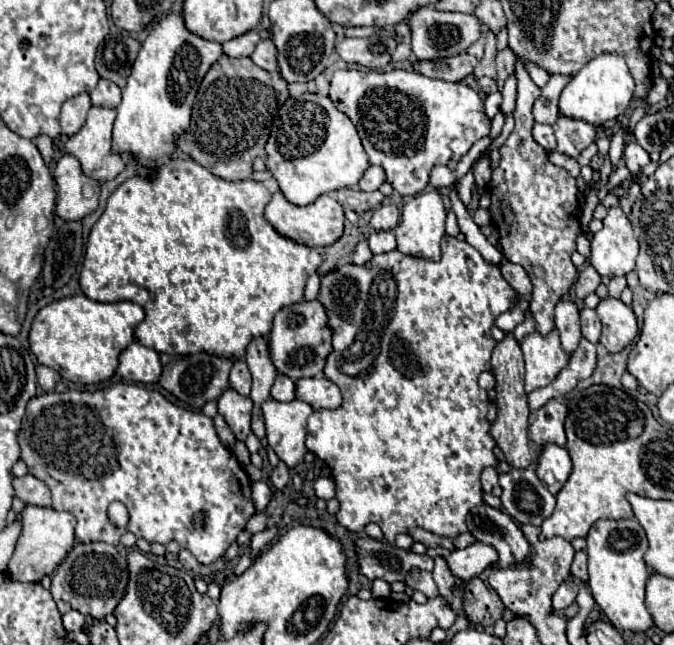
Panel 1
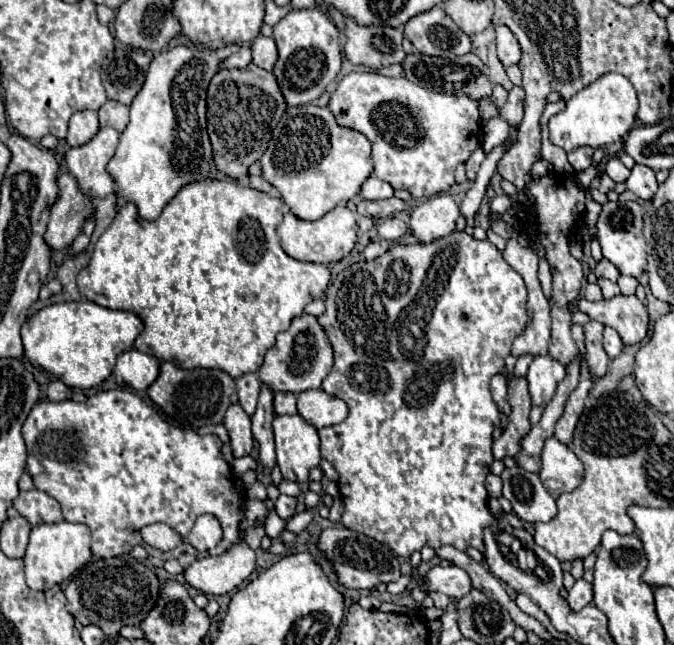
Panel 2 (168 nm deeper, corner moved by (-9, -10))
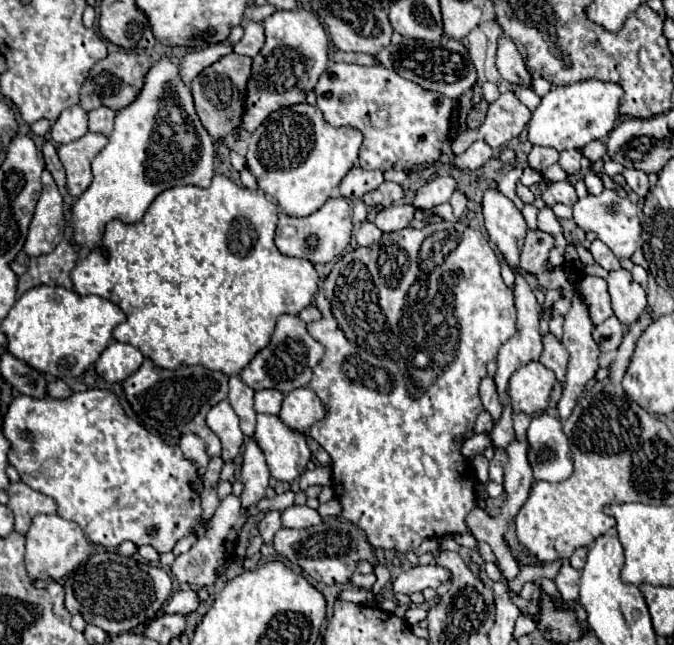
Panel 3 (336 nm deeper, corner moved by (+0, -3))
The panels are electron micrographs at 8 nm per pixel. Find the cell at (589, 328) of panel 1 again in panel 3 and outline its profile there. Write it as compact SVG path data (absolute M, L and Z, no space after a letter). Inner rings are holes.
M610 317L606 319L604 323L596 325L594 331L592 331L592 337L594 341L598 343L600 351L606 353L606 351L616 351L618 345L622 343L622 337L624 337L624 327L622 323L618 321L618 317Z

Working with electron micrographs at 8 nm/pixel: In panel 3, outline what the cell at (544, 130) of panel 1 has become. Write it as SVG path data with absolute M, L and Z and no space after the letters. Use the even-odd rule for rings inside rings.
M532 147L530 155L528 155L528 167L536 169L538 173L548 169L556 161L558 161L558 151L556 149L548 149L548 147Z

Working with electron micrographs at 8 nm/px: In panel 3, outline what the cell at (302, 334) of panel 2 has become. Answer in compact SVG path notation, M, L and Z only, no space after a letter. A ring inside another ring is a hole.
M280 315L276 321L276 329L272 335L272 341L268 347L264 347L246 367L246 371L240 373L240 379L254 391L260 389L278 389L284 395L306 387L312 377L312 369L318 365L318 361L324 355L324 347L312 339L312 335L306 329L306 323L296 315Z

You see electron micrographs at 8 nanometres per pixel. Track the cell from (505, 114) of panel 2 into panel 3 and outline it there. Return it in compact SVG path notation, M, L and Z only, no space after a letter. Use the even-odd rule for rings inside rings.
M514 91L502 93L494 103L490 103L488 113L480 129L458 133L451 140L454 154L463 153L463 142L486 141L490 147L504 147L510 139L518 137L520 131L530 121L530 109L514 95Z

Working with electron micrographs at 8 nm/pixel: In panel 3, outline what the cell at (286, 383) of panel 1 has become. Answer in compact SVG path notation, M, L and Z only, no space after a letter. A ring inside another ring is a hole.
M276 389L256 391L256 395L254 395L254 409L256 409L256 413L278 415L278 411L282 407L282 399L284 399L284 395L280 391L276 391Z

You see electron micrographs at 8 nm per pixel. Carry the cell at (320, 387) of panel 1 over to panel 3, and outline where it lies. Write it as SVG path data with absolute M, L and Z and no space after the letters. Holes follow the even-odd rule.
M310 387L294 389L284 397L282 409L278 417L284 421L286 427L298 433L308 433L308 429L326 417L326 407L322 405L320 397Z

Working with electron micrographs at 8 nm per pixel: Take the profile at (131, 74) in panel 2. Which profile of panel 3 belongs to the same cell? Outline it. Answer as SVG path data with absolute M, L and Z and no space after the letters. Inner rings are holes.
M110 51L108 57L94 63L94 67L88 73L88 79L82 85L80 91L82 109L92 111L98 107L108 107L114 113L118 113L120 109L128 107L136 99L136 93L140 93L140 89L144 87L144 77L150 67L152 67L152 59L146 53Z

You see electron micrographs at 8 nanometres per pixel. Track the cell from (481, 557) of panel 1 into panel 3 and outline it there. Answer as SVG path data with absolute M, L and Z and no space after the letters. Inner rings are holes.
M414 565L408 571L400 573L394 583L392 589L394 593L406 593L412 595L416 591L424 591L428 587L438 589L440 583L450 579L450 571L438 565Z

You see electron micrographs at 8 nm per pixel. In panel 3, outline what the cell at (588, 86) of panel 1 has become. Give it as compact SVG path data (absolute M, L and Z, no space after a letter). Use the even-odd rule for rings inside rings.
M588 79L566 87L556 87L542 97L542 103L532 111L528 123L528 141L540 147L554 147L556 151L564 149L582 149L594 139L606 137L618 117L618 101L622 97L622 87L616 83L606 83L600 79Z

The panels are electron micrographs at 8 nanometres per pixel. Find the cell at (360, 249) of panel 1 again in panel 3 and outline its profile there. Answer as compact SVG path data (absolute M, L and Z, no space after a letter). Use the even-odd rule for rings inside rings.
M364 221L364 223L360 225L360 229L356 231L356 243L358 243L360 247L374 245L380 237L382 237L382 231L380 231L374 223L370 223L370 221Z

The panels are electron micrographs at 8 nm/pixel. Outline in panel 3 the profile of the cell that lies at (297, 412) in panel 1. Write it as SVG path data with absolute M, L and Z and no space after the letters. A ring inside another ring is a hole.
M258 415L254 439L262 449L270 475L278 481L292 483L298 479L310 461L306 437L288 429L276 415Z

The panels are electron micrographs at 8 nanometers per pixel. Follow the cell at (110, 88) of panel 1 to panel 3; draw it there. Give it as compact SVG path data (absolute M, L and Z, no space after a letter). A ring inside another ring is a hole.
M98 107L94 111L88 111L88 129L92 133L102 133L110 135L114 127L114 111L108 107Z

